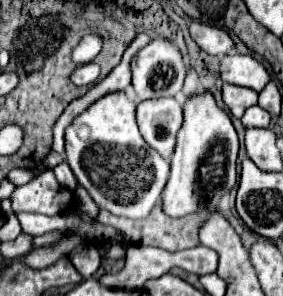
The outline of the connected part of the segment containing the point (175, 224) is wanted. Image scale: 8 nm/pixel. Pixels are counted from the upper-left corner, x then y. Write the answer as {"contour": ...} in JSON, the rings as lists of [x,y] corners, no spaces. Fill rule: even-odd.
{"contour":[[[156,203],[156,207],[152,209],[152,213],[144,219],[128,219],[128,217],[116,217],[104,209],[100,209],[98,213],[98,223],[102,225],[110,225],[114,227],[118,233],[122,233],[126,237],[126,243],[132,245],[152,245],[152,247],[160,247],[166,249],[170,253],[180,251],[180,249],[188,249],[188,247],[196,247],[198,241],[198,231],[204,223],[204,219],[208,217],[206,211],[200,211],[196,215],[186,215],[184,219],[168,219],[168,215],[164,215],[160,203]]]}

